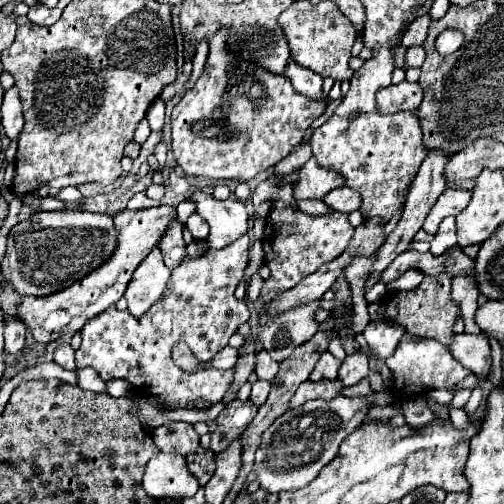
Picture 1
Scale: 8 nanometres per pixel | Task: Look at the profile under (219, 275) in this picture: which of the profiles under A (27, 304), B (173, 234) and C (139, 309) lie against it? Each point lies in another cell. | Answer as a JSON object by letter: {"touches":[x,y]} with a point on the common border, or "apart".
{"A":{"touches":[95,315]},"B":{"touches":[178,263]},"C":{"touches":[154,304]}}

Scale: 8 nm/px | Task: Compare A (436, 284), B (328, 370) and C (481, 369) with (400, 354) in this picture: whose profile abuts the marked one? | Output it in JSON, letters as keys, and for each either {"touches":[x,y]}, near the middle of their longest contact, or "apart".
{"A":{"touches":[425,337]},"B":"apart","C":{"touches":[457,360]}}

